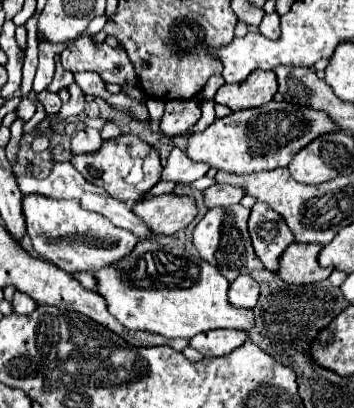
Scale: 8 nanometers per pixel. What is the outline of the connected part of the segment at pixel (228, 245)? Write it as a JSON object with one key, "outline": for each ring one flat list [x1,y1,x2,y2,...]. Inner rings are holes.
{"outline":[[239,204,219,210,209,210,203,220,193,230,193,244,203,260,207,260,211,266,215,266,229,282,233,282,239,274,251,274,253,270,265,270,263,262,257,258,249,232,247,232,247,220,249,220,249,208,243,208]]}

